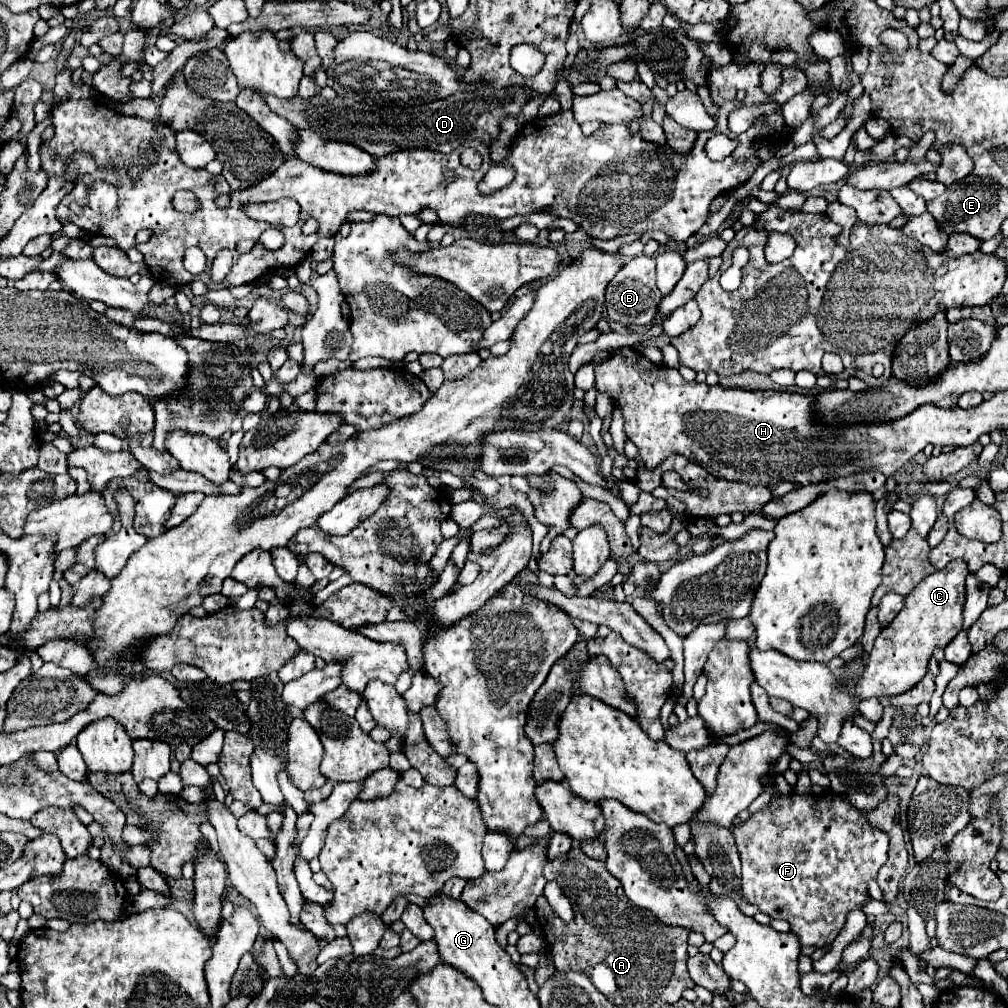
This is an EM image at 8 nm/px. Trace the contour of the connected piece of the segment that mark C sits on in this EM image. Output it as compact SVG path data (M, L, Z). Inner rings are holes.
M963 559L951 561L945 569L935 571L923 579L907 597L901 613L887 625L875 639L875 647L867 657L865 671L855 685L855 697L891 697L901 695L915 687L927 673L929 657L935 647L945 647L963 629L963 603L965 603L965 577L969 575Z

